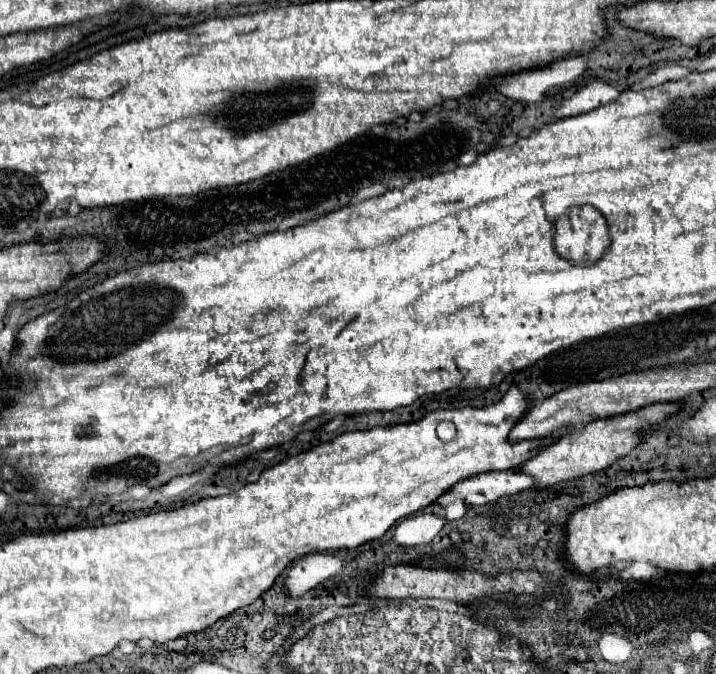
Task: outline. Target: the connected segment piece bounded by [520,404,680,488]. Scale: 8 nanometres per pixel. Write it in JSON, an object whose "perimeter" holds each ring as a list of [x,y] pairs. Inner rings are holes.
{"perimeter":[[[652,404],[642,410],[622,414],[622,416],[594,420],[582,428],[570,430],[568,434],[560,436],[552,444],[544,446],[534,458],[530,458],[530,462],[526,462],[526,466],[520,466],[520,470],[534,478],[534,488],[548,488],[560,482],[570,482],[586,474],[594,474],[598,470],[606,470],[618,458],[632,452],[632,448],[638,444],[638,434],[644,428],[652,428],[654,424],[662,422],[666,416],[678,410],[680,410],[678,404]]]}

